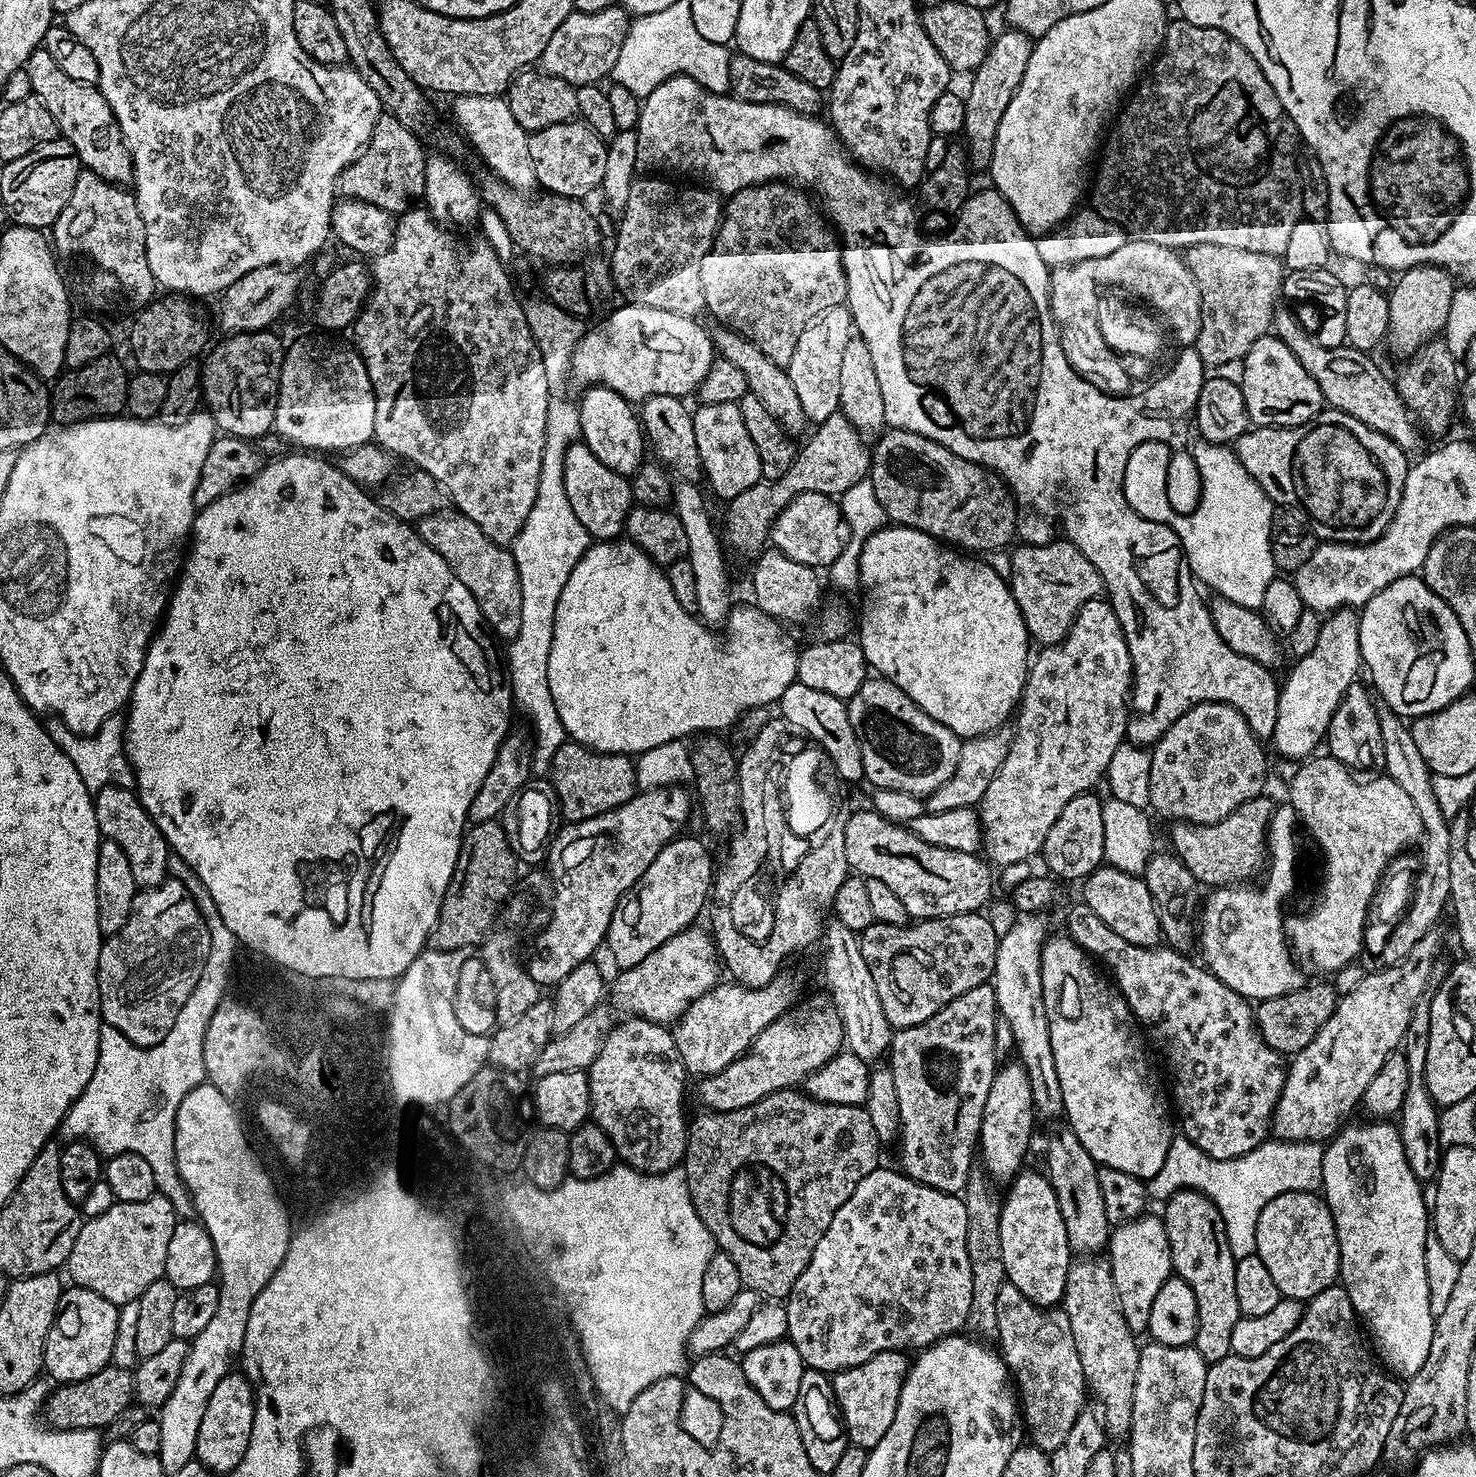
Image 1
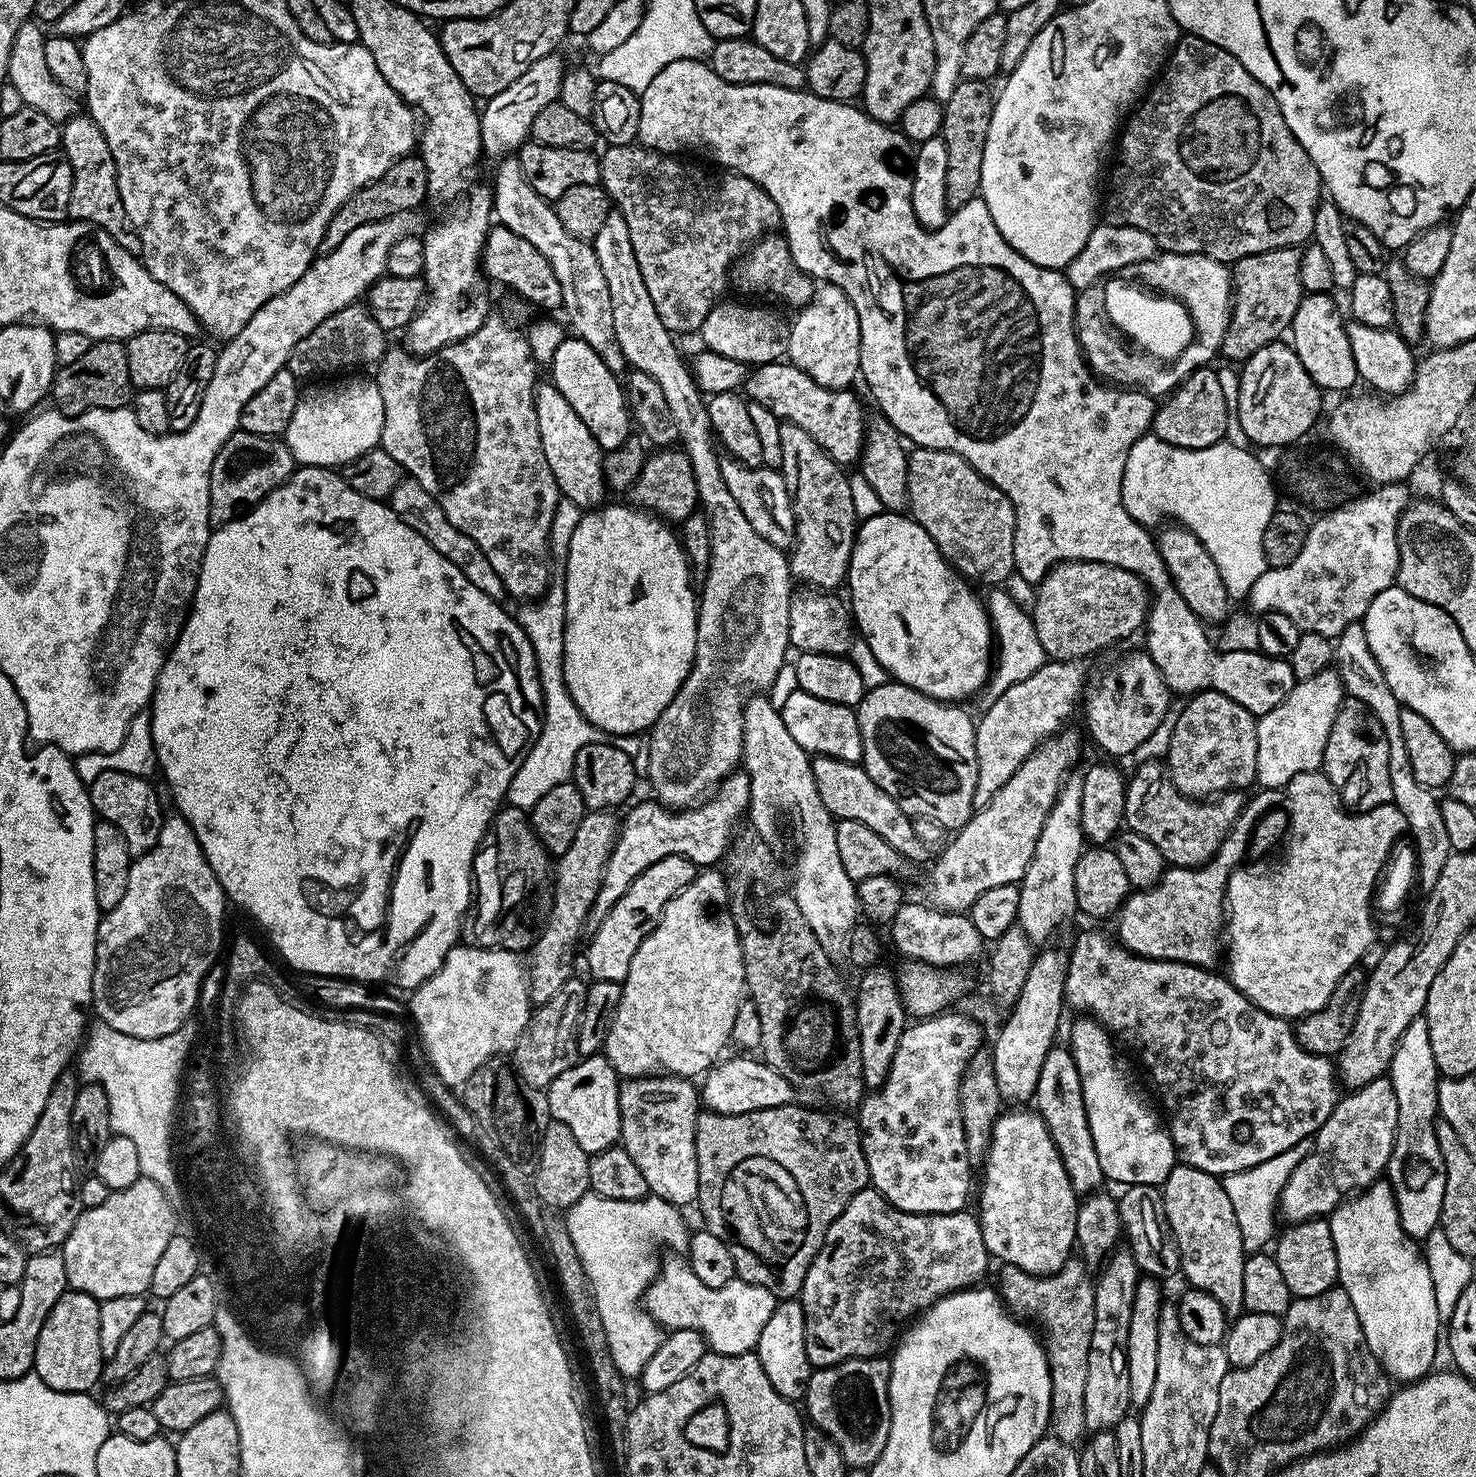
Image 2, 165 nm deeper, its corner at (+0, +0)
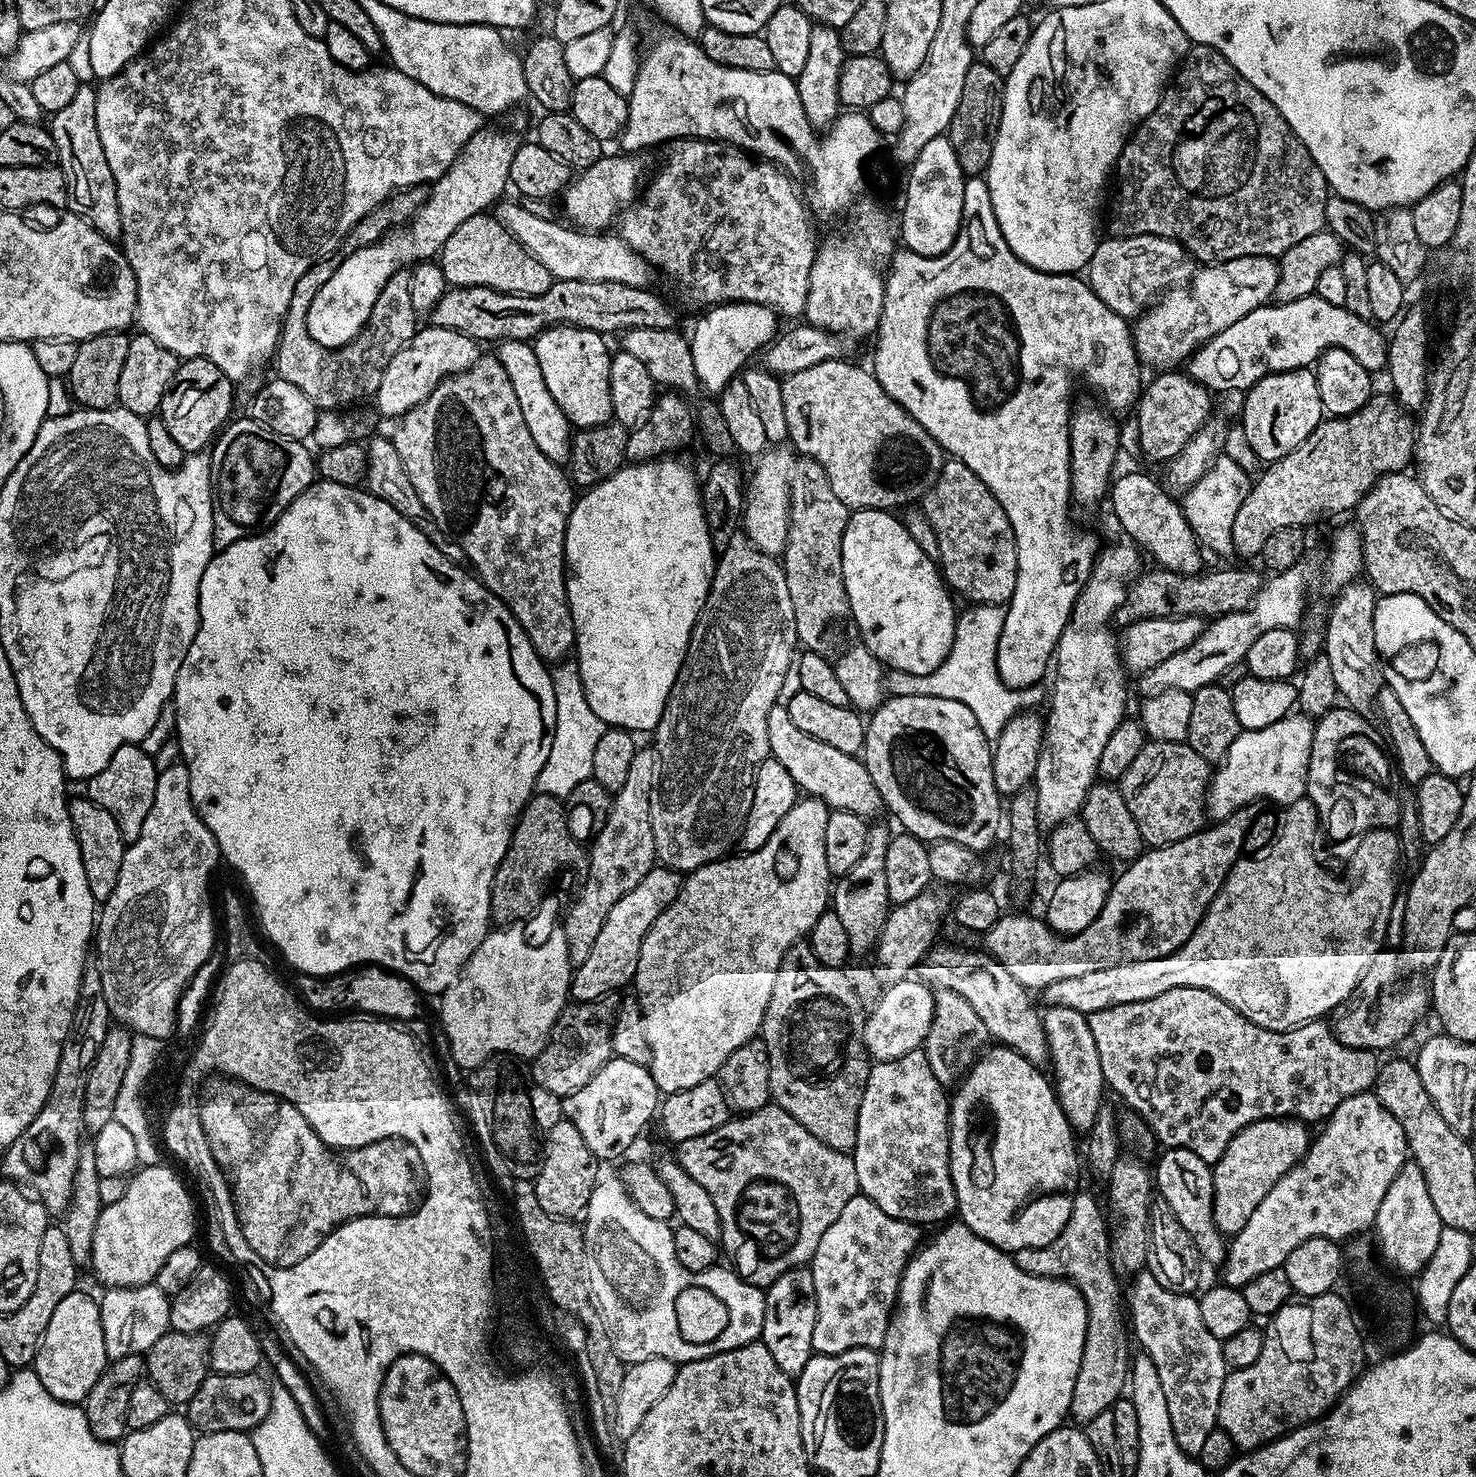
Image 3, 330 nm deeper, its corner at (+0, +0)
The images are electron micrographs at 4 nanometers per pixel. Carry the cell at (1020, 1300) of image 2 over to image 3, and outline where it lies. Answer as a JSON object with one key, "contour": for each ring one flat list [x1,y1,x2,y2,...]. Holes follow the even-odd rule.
{"contour":[[1077,1191,1072,1198,1070,1218,1066,1226,1062,1226,1062,1234,1058,1234,1058,1238,1046,1246,1018,1250,1014,1259,1017,1266,1026,1270,1026,1274,1072,1281,1088,1304,1088,1329,1082,1366,1078,1370,1074,1394,1068,1407,1071,1419,1076,1419,1073,1421,1077,1425,1086,1425,1090,1418,1109,1411,1114,1401,1125,1395,1130,1380,1130,1336,1126,1331,1126,1316,1122,1311,1122,1280,1112,1265,1110,1224,1104,1221,1104,1212,1099,1202,1088,1192]]}

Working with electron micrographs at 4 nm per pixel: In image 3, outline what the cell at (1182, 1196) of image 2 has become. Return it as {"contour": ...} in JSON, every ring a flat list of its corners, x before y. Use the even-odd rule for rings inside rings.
{"contour":[[1164,1148,1160,1161,1154,1164,1154,1188,1164,1199,1166,1207,1172,1211,1172,1216,1188,1231,1190,1239,1196,1243,1196,1248,1216,1266,1223,1265,1228,1254,1228,1244,1223,1232,1218,1230,1214,1222,1214,1186,1212,1185,1212,1168,1194,1150,1185,1148]]}

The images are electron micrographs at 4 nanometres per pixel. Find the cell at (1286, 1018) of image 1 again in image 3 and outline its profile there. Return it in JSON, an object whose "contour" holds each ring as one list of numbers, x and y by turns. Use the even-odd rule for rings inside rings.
{"contour":[[1382,950,1378,954,1374,954,1374,962,1370,962,1367,972,1364,973,1364,977,1358,982,1358,986,1355,990,1346,997,1337,1008,1332,1009,1330,1013,1330,1023,1332,1025,1332,1033,1338,1038,1338,1042,1342,1042,1342,1046,1350,1046,1351,1048,1361,1048,1367,1052,1375,1052,1377,1054,1383,1053,1383,1048,1392,1048,1395,1044,1400,1044,1412,1031,1416,1028,1416,1023,1423,1018,1424,1015,1429,1015,1430,1012,1430,988,1427,983,1424,984,1420,981,1420,978,1412,978,1416,980,1400,980,1400,972,1402,973,1402,956,1399,951,1396,950]]}

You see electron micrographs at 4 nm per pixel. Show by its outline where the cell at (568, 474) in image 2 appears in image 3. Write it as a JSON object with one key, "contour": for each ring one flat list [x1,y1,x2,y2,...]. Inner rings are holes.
{"contour":[[502,340,499,341,497,348,500,349,495,349,494,355,502,362,507,376,510,377,510,386,514,386,518,406,522,406,522,418,526,421,538,450,542,450,542,454,546,454,546,458,550,458,555,464,567,465,568,455,572,449,574,426,566,418,566,414,562,414,562,406,554,402,550,389,546,387,546,377,538,366,535,347,526,340]]}

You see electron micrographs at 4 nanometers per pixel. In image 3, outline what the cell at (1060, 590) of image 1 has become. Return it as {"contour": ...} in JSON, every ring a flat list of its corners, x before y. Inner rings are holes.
{"contour":[[1159,566,1153,569,1153,572,1141,571,1127,589,1126,603,1122,609,1125,621,1144,620,1147,616,1215,618,1240,612,1252,605,1262,583,1262,576,1252,568,1224,568,1221,572,1205,571,1195,576,1166,572]]}

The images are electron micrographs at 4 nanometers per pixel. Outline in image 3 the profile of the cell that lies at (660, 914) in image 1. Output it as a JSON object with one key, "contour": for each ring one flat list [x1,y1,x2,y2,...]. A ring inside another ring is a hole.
{"contour":[[653,866,646,878,642,878,642,882,638,882,638,886,630,890,630,894,622,894,622,898,614,902,606,922,602,922,602,931,594,941,586,962,575,969,570,989,573,1001,602,1000,611,997,611,992,616,992,627,984,629,987,635,981,642,938,646,938,650,926,654,926,658,914,662,914,662,910,666,910,666,906,670,906,670,902,678,898,681,883,681,873,672,868]]}

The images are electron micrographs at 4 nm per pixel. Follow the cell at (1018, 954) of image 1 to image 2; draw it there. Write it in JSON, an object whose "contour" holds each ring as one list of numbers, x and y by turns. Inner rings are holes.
{"contour":[[1072,774,1060,786,1054,806,1050,814,1046,814,1046,822,1042,826,1042,834,1038,834,1038,846,1034,846,1034,858,1030,858,1030,866,1026,866,1024,879,1020,881,1020,901,1016,919,1018,927,1026,933,1033,945,1040,946,1048,940,1077,911,1076,891,1074,890,1074,866,1078,866,1078,858,1083,854,1086,841,1082,830,1082,782,1083,775]]}

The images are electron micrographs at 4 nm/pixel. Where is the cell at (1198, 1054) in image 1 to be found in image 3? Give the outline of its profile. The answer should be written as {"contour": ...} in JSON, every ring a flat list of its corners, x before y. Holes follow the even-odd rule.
{"contour":[[1179,988,1178,990,1166,990,1166,994,1158,994,1158,998,1146,998,1146,1002,1126,1002,1126,1006,1114,1006,1110,1010,1098,1010,1087,1016,1090,1022,1090,1031,1094,1034,1094,1043,1098,1045,1098,1062,1102,1062,1102,1074,1105,1085,1112,1088,1129,1104,1131,1111,1139,1116,1148,1126,1155,1143,1164,1148,1185,1148,1194,1150,1202,1162,1210,1166,1216,1165,1222,1158,1226,1146,1246,1126,1250,1126,1259,1120,1275,1120,1277,1118,1291,1118,1305,1122,1323,1122,1332,1115,1332,1111,1346,1098,1350,1098,1359,1092,1369,1091,1375,1085,1378,1071,1377,1053,1367,1052,1361,1048,1342,1046,1338,1038,1332,1033,1332,1025,1327,1019,1309,1020,1308,1023,1289,1028,1287,1032,1275,1032,1266,1030,1254,1022,1250,1022,1234,1006,1222,1002,1218,994,1210,994,1210,990,1198,990,1197,988]]}

